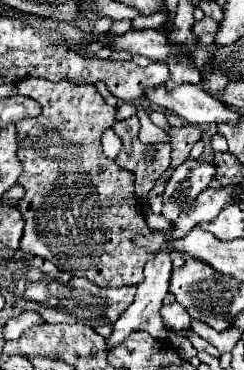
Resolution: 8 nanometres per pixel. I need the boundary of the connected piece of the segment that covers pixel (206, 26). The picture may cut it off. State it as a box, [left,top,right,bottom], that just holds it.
[194,16,218,36]

